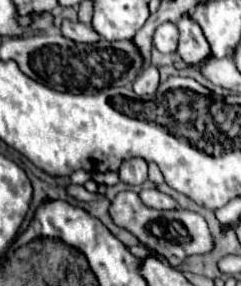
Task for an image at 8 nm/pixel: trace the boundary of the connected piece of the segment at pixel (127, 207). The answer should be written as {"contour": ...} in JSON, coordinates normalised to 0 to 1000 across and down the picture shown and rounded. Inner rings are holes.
{"contour":[[[498,671],[456,720],[465,769],[506,790],[515,804],[548,811],[581,846],[672,888],[680,902],[730,895],[730,902],[772,902],[797,888],[863,888],[888,867],[888,832],[863,804],[855,769],[788,734],[631,734],[589,713],[564,671]]]}

